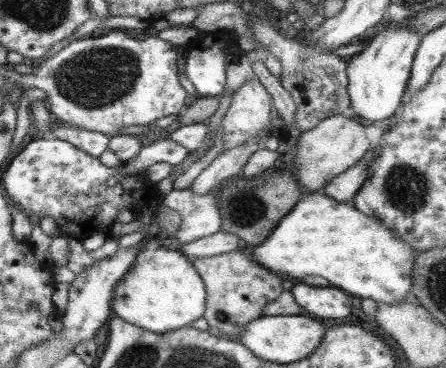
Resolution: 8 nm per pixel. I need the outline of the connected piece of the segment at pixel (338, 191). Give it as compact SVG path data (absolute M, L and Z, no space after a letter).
M368 152L364 159L357 161L356 165L352 165L344 173L328 182L323 187L324 193L338 201L348 202L347 199L352 197L357 192L357 189L360 189L365 178L368 177L368 158L370 156L372 156L372 153Z

